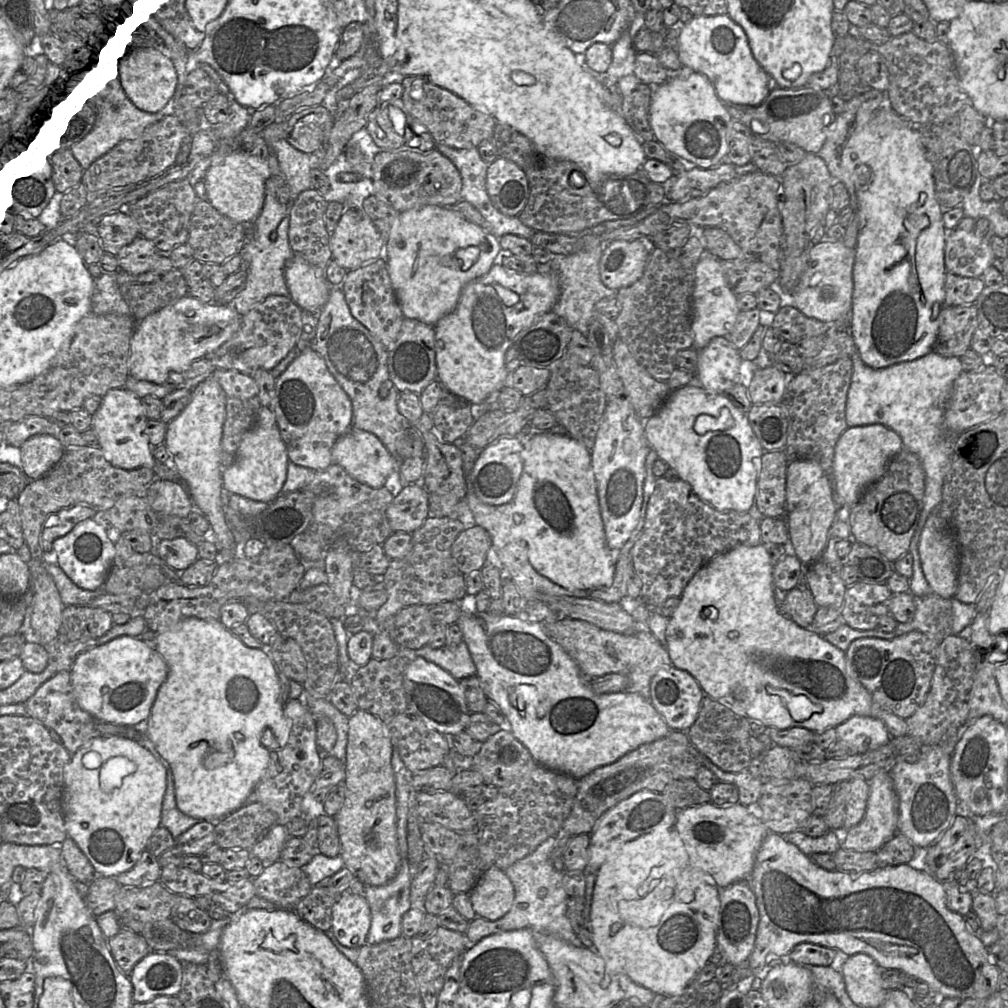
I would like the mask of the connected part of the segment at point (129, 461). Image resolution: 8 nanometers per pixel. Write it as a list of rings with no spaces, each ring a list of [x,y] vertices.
[[[126,388],[111,389],[102,397],[99,408],[92,414],[91,427],[98,436],[99,448],[111,465],[124,470],[154,467],[153,447],[145,432],[147,420],[140,398]]]

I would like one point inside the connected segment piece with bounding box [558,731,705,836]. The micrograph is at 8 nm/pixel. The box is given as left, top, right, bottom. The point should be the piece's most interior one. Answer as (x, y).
(652, 766)

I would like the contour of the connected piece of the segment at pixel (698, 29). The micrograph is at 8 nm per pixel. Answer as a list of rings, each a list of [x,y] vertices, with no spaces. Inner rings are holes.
[[[727,14],[694,16],[690,22],[680,24],[677,54],[684,67],[701,73],[711,81],[717,96],[724,103],[757,106],[766,99],[773,88],[773,81],[752,54],[746,33]]]

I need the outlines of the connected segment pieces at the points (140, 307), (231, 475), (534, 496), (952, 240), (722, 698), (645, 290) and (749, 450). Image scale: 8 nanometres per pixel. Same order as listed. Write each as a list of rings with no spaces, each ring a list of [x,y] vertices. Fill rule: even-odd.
[[[160,254],[154,267],[149,271],[133,275],[123,270],[116,272],[119,291],[127,303],[135,322],[140,322],[147,316],[173,304],[188,294],[188,286],[179,269],[173,266],[167,254]]]
[[[261,406],[253,426],[243,436],[234,462],[223,468],[222,486],[227,493],[271,502],[280,493],[287,476],[289,459],[281,438],[275,415],[270,407]]]
[[[538,433],[530,436],[525,440],[524,450],[524,463],[521,477],[519,478],[515,495],[512,499],[516,510],[521,514],[516,515],[514,526],[518,530],[518,539],[524,540],[528,548],[528,559],[533,568],[542,576],[548,578],[557,585],[570,590],[584,590],[589,591],[596,588],[609,587],[613,582],[613,578],[616,571],[615,566],[615,553],[610,549],[607,543],[604,524],[601,517],[599,499],[596,489],[595,475],[592,468],[591,454],[588,448],[586,448],[579,441],[573,439],[569,435],[556,435],[551,433]]]
[[[948,231],[944,250],[946,270],[961,277],[981,277],[996,258],[989,240],[973,231]]]
[[[762,543],[756,546],[737,546],[724,553],[717,554],[702,566],[686,585],[682,595],[679,597],[679,605],[668,619],[665,638],[666,648],[672,665],[690,673],[699,683],[705,696],[718,701],[736,714],[747,719],[758,720],[767,727],[774,727],[779,730],[802,727],[814,733],[821,733],[829,728],[837,727],[854,715],[858,715],[881,720],[891,737],[897,738],[908,735],[906,720],[882,709],[873,700],[871,694],[861,682],[855,676],[849,674],[844,651],[826,641],[821,635],[810,629],[800,627],[790,618],[786,618],[778,613],[773,596],[774,582],[772,570],[773,566],[769,554]]]
[[[652,248],[642,277],[632,285],[618,290],[617,299],[621,310],[615,319],[619,338],[628,346],[639,364],[656,380],[668,381],[677,368],[675,363],[679,351],[694,346],[692,333],[693,292],[695,269],[685,268],[674,257],[673,251]]]
[[[684,386],[671,392],[654,416],[645,421],[646,439],[659,459],[665,461],[687,482],[694,493],[718,511],[748,512],[755,502],[757,481],[764,448],[755,435],[746,413],[724,394],[708,393],[700,386]]]

